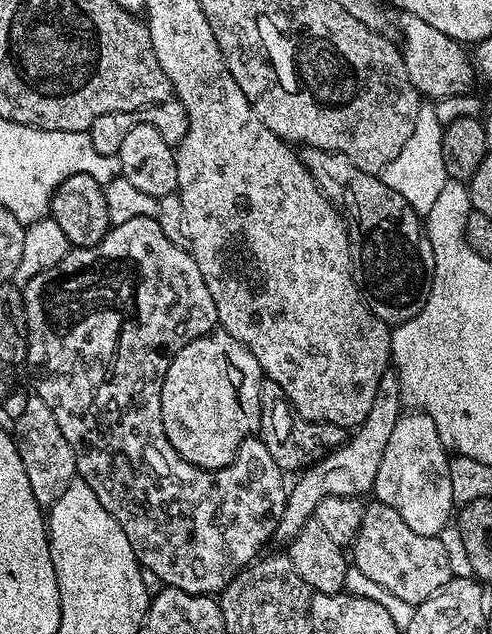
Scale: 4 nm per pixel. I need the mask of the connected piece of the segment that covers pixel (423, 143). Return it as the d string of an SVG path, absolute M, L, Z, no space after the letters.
M419 104L416 128L412 130L412 136L408 143L404 143L400 155L396 155L396 159L392 159L392 163L388 163L388 167L384 167L380 174L382 181L388 183L388 187L392 187L396 195L404 195L404 199L408 199L408 203L420 215L432 211L432 203L436 203L440 190L448 183L442 150L443 128L444 125L434 114L433 104Z

